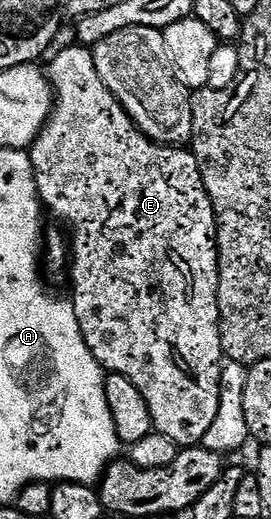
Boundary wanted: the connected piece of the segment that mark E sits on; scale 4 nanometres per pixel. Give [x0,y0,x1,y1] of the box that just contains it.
[29,45,225,449]

